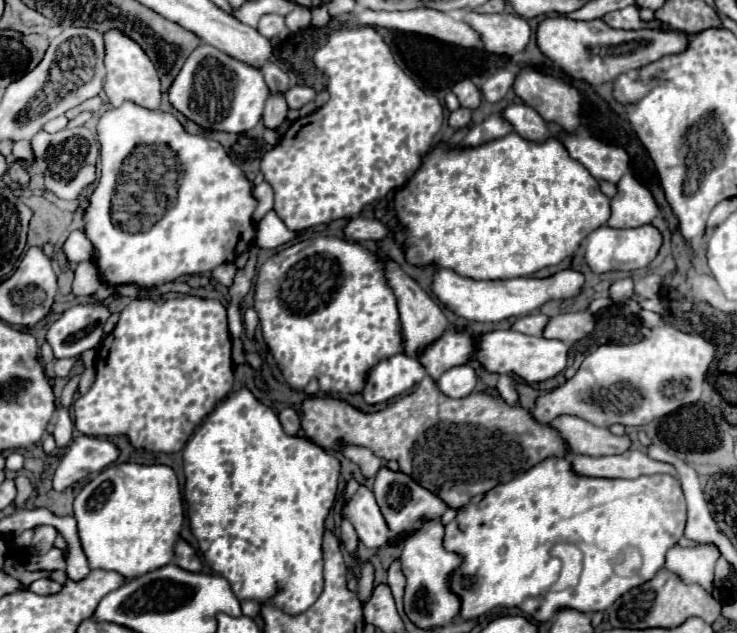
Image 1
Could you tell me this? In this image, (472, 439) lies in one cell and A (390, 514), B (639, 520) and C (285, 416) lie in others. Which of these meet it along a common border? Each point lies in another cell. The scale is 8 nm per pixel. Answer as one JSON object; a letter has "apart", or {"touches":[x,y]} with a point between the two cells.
{"A":{"touches":[424,487]},"B":{"touches":[526,470]},"C":{"touches":[299,418]}}

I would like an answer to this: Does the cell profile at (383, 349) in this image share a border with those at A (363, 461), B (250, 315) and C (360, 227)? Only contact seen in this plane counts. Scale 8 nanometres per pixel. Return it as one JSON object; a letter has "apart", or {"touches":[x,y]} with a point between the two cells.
{"A":"apart","B":{"touches":[257,314]},"C":{"touches":[351,240]}}

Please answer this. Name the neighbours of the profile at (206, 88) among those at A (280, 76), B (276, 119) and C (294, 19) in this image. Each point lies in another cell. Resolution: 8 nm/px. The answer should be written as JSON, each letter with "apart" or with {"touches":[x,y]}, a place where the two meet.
{"A":{"touches":[265,82]},"B":{"touches":[263,108]},"C":"apart"}

